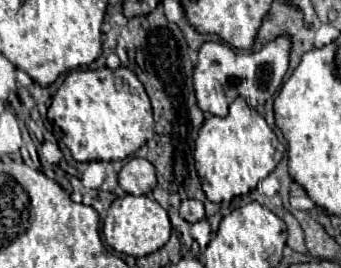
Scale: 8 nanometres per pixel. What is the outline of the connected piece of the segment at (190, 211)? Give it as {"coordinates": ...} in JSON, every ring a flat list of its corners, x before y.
{"coordinates":[[183,199,179,211,181,211,181,217,185,221,189,221,189,223,199,221,199,219,205,217,205,207,203,207,203,203,199,199]]}

